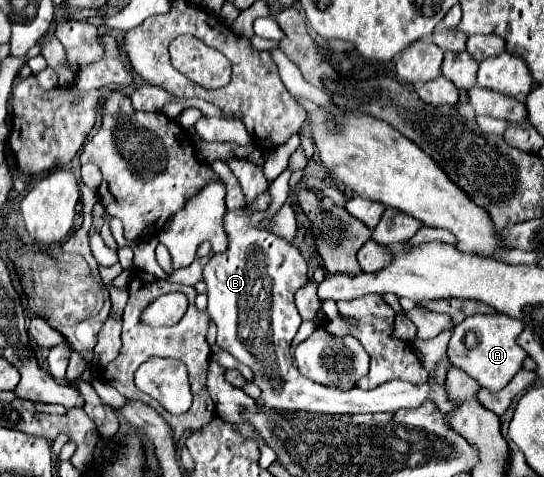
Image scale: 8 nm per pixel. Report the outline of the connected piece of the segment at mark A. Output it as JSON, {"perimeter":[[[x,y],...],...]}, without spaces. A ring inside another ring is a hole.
{"perimeter":[[[503,312],[473,314],[453,328],[447,352],[449,360],[457,368],[465,370],[471,378],[475,378],[479,386],[487,388],[489,392],[499,392],[523,368],[523,360],[527,358],[527,352],[517,344],[521,330],[523,330],[521,320],[507,316]]]}

